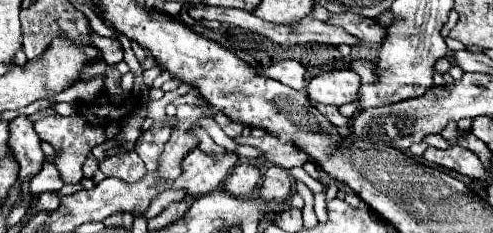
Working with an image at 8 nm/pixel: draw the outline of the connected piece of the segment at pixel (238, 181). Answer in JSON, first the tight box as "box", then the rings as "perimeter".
{"box":[223,163,261,197],"perimeter":[[[241,163],[241,165],[237,165],[237,167],[233,169],[233,173],[225,179],[225,185],[223,185],[223,187],[225,187],[227,193],[231,193],[231,195],[235,195],[235,197],[239,197],[239,195],[249,195],[249,193],[257,187],[259,177],[261,177],[261,173],[259,173],[257,167],[249,165],[249,163]]]}

